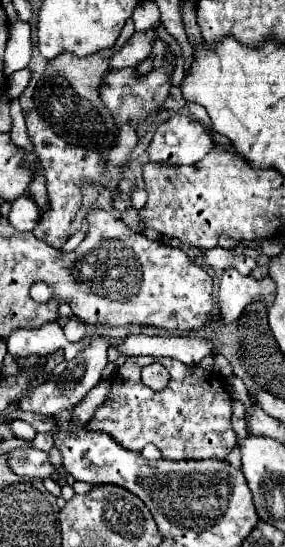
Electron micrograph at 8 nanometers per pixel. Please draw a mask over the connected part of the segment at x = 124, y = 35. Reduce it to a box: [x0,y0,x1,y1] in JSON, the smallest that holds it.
[33,23,133,151]

